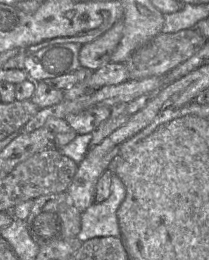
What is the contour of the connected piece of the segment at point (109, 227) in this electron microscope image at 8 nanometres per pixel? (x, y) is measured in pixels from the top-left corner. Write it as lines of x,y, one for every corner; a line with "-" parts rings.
112,174
111,194
101,203
92,203
81,216
81,230
77,237
85,242
94,237
119,237
121,231
117,211
126,197
121,179

